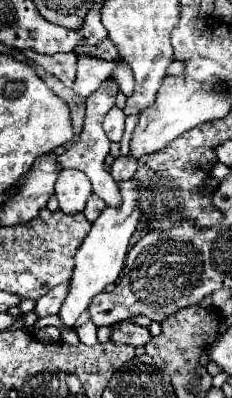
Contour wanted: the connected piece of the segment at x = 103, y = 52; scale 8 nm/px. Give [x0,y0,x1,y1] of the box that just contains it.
[77,38,117,60]

